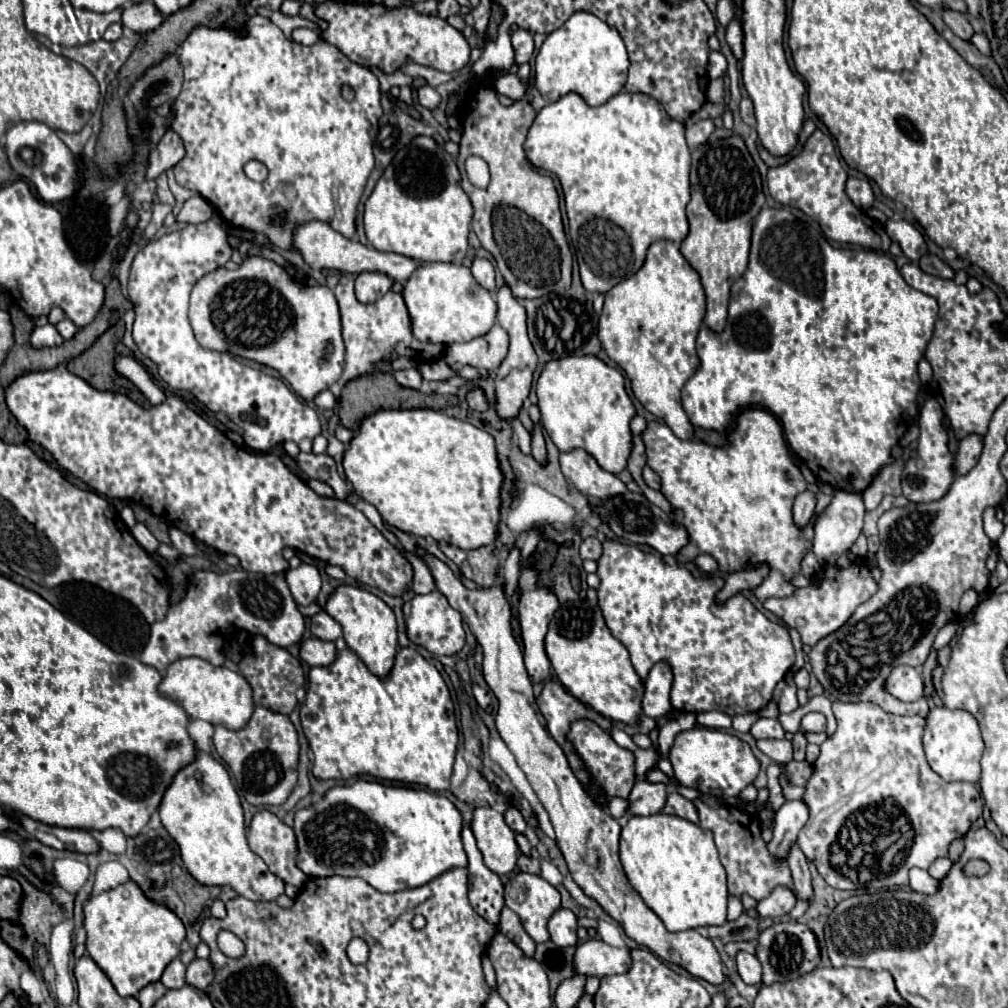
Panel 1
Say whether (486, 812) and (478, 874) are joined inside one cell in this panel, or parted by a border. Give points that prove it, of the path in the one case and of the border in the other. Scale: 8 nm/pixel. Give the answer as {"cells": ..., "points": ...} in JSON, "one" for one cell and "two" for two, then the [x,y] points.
{"cells":"two","points":[[470,827],[475,836],[477,847],[483,854],[485,865],[493,873],[500,876]]}

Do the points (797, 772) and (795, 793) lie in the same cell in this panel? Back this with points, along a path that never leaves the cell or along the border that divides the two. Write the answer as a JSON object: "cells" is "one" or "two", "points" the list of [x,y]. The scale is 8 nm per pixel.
{"cells":"two","points":[[785,769],[787,779],[793,785],[805,786]]}

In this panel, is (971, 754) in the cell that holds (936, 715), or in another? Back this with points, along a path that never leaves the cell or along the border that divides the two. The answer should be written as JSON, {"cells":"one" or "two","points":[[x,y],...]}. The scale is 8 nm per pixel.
{"cells":"one","points":[[960,728]]}

